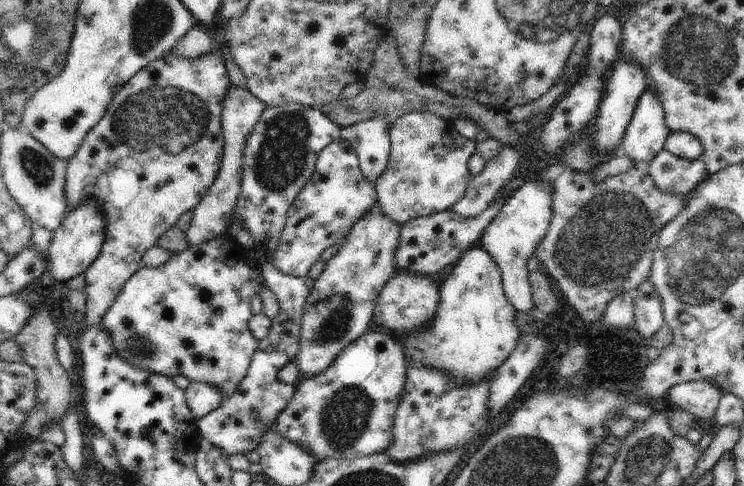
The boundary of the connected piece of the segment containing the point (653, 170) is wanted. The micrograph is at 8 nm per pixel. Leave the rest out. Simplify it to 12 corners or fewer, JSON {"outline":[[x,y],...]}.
{"outline":[[664,148],[647,172],[663,193],[688,197],[708,175],[701,158]]}

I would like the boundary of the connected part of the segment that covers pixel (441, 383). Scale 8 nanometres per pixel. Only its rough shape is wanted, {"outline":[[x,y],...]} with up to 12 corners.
{"outline":[[407,367],[384,452],[400,463],[465,446],[487,430],[493,373],[457,387]]}

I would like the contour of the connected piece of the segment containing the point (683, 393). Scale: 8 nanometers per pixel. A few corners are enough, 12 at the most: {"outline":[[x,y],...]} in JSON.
{"outline":[[711,381],[668,390],[674,407],[699,421],[715,418],[723,391]]}

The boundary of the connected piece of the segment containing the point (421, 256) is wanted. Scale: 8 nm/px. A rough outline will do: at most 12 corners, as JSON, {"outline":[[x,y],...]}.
{"outline":[[510,196],[482,214],[451,208],[404,223],[398,271],[432,277],[455,264]]}

